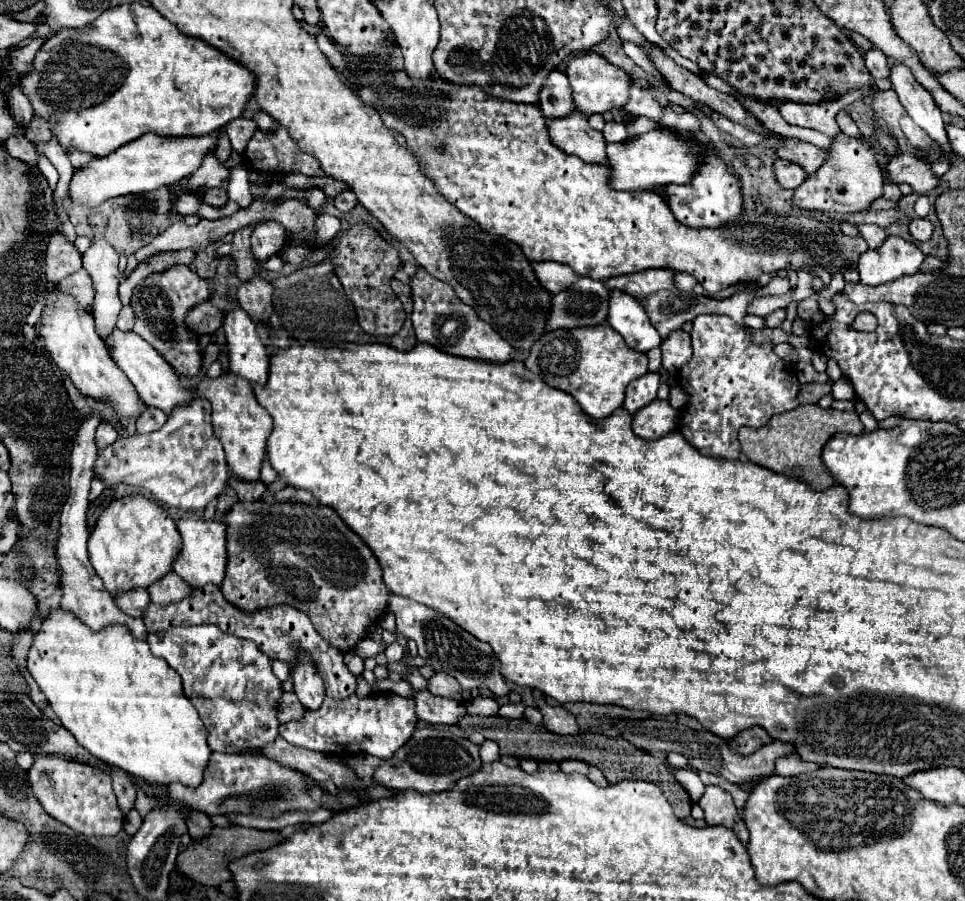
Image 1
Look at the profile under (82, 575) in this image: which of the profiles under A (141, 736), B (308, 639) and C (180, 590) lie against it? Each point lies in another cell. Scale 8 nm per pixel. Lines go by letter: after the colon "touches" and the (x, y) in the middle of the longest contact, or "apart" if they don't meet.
A: touches (104, 628)
B: touches (145, 625)
C: apart

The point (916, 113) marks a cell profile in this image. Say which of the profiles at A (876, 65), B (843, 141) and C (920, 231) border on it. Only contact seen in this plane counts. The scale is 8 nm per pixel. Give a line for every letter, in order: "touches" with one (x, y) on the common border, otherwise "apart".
A: touches (889, 69)
B: apart
C: apart

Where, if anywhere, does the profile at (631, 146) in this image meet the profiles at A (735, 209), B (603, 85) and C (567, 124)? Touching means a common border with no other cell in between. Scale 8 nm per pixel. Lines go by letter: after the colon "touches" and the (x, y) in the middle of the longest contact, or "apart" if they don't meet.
A: touches (699, 170)
B: apart
C: touches (606, 154)

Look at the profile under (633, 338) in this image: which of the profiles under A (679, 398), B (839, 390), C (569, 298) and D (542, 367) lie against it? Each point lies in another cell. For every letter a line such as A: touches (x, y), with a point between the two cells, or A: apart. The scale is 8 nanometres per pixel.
A: apart
B: apart
C: touches (608, 306)
D: touches (624, 339)

